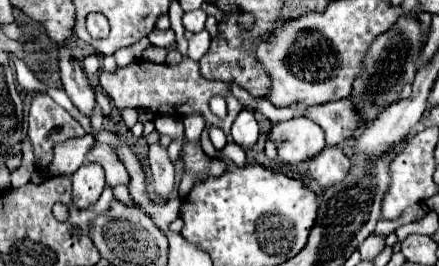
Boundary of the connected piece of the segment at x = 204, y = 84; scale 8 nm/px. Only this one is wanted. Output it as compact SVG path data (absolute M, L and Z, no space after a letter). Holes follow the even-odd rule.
M138 59L138 61L130 63L128 67L118 69L116 73L100 73L100 85L108 93L108 97L114 101L118 111L124 111L126 107L132 107L132 109L152 111L156 115L158 113L160 115L170 115L170 117L176 117L176 119L184 119L188 115L200 113L206 119L206 123L210 123L214 127L220 127L226 135L230 133L230 127L232 127L236 115L242 109L242 105L228 93L228 85L222 83L222 81L204 79L200 75L198 63L192 61L192 59L184 59L178 65L150 63L150 61ZM216 93L226 97L226 103L228 103L228 117L226 119L218 119L208 109L208 99Z

